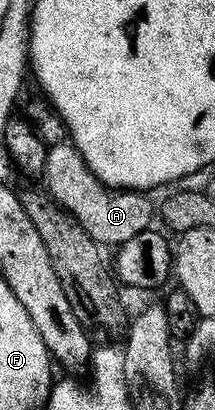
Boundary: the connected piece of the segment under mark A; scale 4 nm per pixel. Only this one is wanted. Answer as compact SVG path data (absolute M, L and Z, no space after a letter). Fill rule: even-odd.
M71 141L49 146L42 179L47 194L70 214L101 247L119 248L126 240L153 225L154 202L139 190L117 190L108 186L86 164Z

